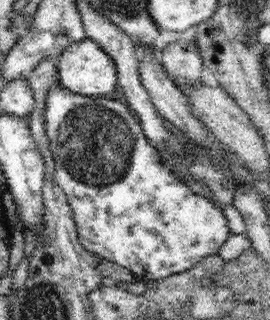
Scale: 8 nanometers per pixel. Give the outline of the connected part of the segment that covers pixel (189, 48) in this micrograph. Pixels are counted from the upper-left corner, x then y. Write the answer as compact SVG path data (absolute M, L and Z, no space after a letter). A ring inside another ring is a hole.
M178 40L162 49L161 63L164 69L186 84L199 84L204 66L197 42Z

